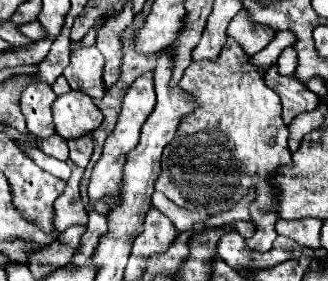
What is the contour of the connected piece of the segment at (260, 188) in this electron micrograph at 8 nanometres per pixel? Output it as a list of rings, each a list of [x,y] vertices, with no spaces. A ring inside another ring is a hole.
[[[227,39],[221,49],[221,55],[213,63],[191,63],[179,83],[181,89],[189,91],[195,103],[193,113],[185,115],[177,127],[173,141],[163,149],[161,173],[155,181],[155,191],[161,191],[175,205],[189,211],[229,211],[235,203],[239,203],[251,189],[255,191],[255,199],[251,203],[251,223],[255,225],[253,237],[245,243],[251,251],[267,253],[277,237],[275,221],[279,217],[279,195],[281,191],[273,185],[275,169],[291,163],[289,151],[289,131],[281,119],[281,99],[275,91],[271,91],[263,83],[263,71],[249,65],[249,57],[241,47]]]

